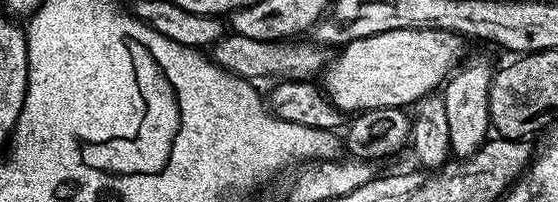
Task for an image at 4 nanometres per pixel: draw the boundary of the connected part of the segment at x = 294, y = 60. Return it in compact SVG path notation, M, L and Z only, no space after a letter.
M231 32L222 37L212 46L212 60L221 69L227 69L230 73L235 73L238 77L245 77L247 81L257 82L258 77L274 77L273 79L314 79L325 70L328 64L327 50L317 43L310 45L298 45L302 43L287 43L281 41L261 41L260 39L244 39L244 35Z

